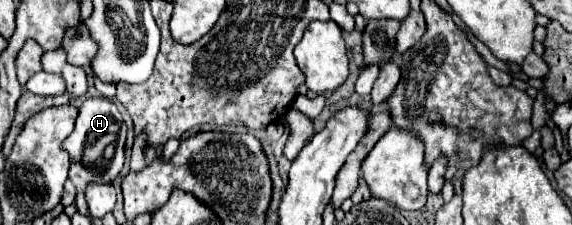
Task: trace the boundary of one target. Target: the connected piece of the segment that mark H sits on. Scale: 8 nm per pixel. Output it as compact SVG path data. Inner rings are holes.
M87 98L79 108L75 130L63 142L63 150L67 150L67 154L71 156L69 180L73 182L77 192L85 192L87 184L113 182L119 176L125 162L125 152L123 152L125 150L125 124L115 102L107 98ZM109 144L115 146L113 148L115 154L109 162L103 162L103 152Z

